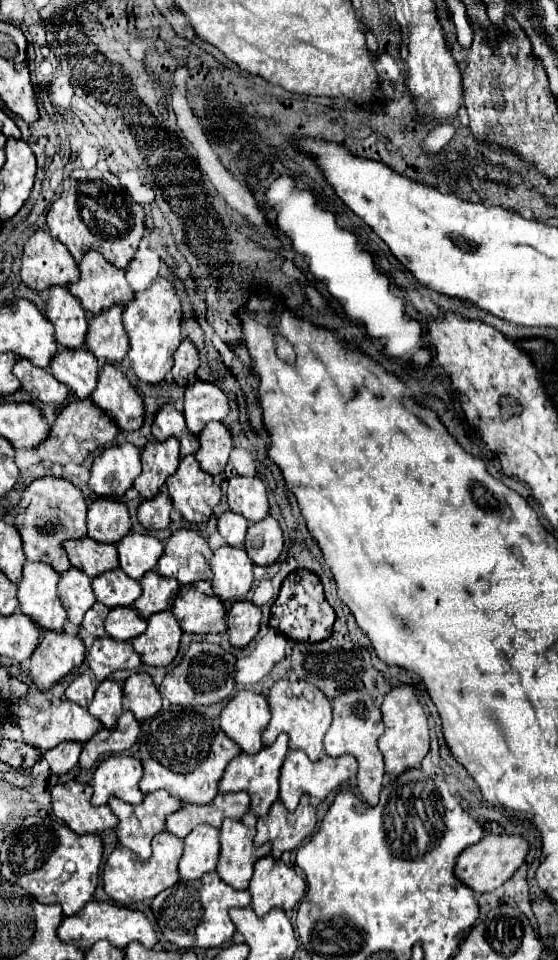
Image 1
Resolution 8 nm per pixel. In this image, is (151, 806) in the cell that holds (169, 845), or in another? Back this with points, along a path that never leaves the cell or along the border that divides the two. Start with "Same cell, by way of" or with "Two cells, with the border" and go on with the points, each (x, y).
Two cells, with the border (117, 847), (128, 848), (131, 852), (134, 852), (141, 860), (149, 860), (150, 855), (152, 854), (152, 839), (159, 832), (164, 831)

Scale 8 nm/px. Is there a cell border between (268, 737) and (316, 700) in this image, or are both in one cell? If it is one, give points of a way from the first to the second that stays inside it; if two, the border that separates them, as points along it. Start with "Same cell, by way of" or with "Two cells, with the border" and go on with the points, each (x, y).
Same cell, by way of (276, 724), (299, 713), (314, 715)

